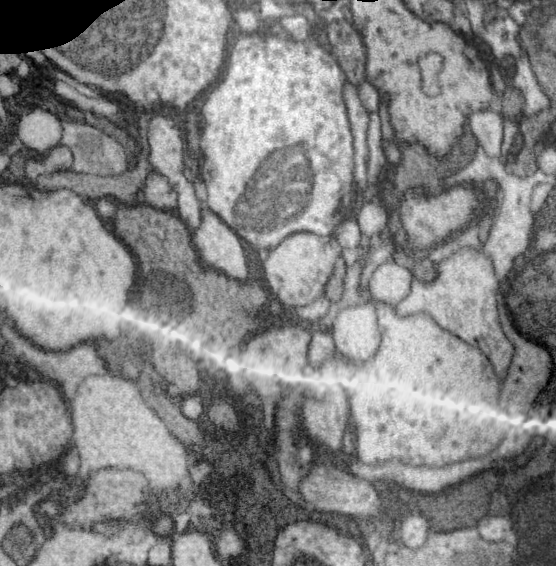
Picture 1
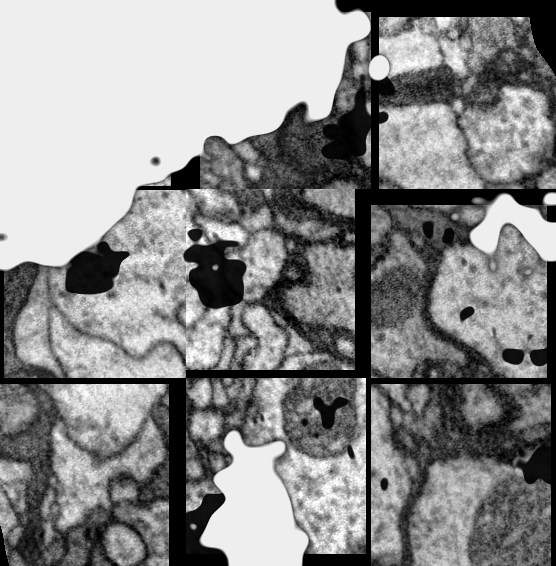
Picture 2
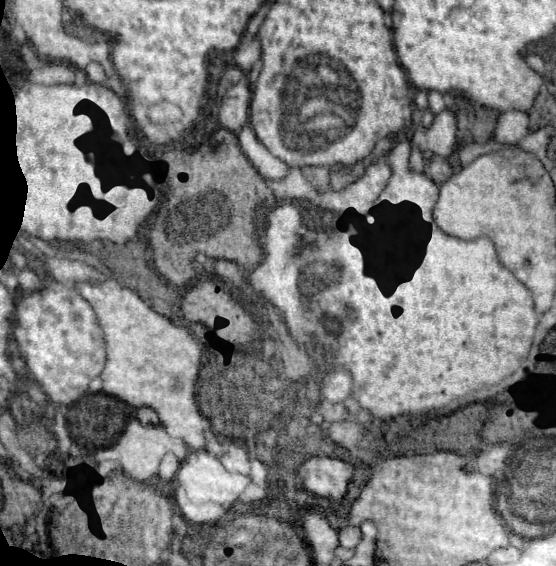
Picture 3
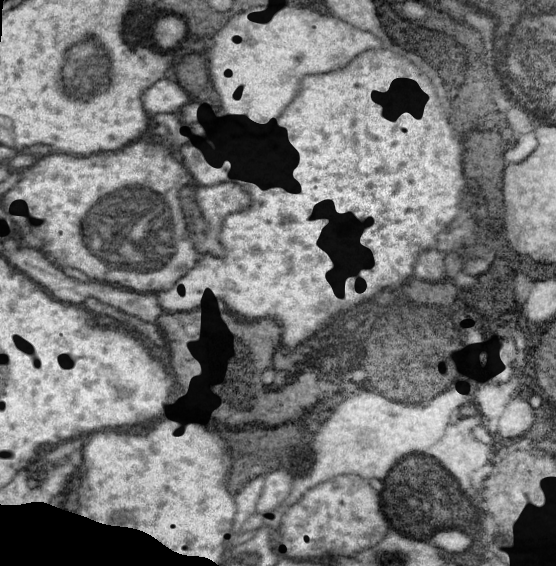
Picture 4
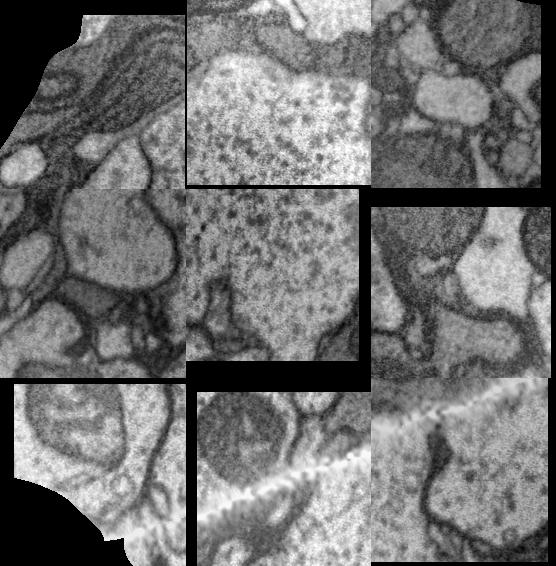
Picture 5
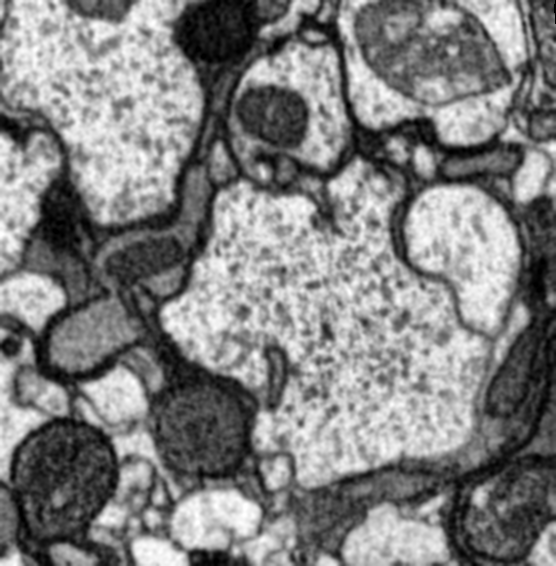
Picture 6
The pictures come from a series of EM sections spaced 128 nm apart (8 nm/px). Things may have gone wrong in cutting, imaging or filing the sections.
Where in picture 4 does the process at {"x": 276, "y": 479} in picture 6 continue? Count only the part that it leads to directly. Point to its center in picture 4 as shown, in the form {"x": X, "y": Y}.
{"x": 431, "y": 266}

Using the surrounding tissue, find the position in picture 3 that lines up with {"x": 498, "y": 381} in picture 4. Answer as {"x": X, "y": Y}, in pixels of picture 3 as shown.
{"x": 223, "y": 483}

